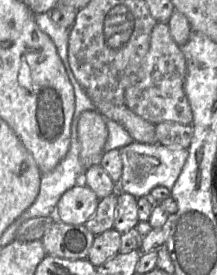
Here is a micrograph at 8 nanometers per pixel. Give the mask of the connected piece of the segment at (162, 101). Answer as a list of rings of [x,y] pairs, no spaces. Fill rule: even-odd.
[[[157,22],[150,37],[150,46],[143,61],[142,78],[125,91],[124,104],[136,115],[153,124],[177,122],[192,124],[193,114],[184,92],[186,60],[173,40],[167,22]]]

